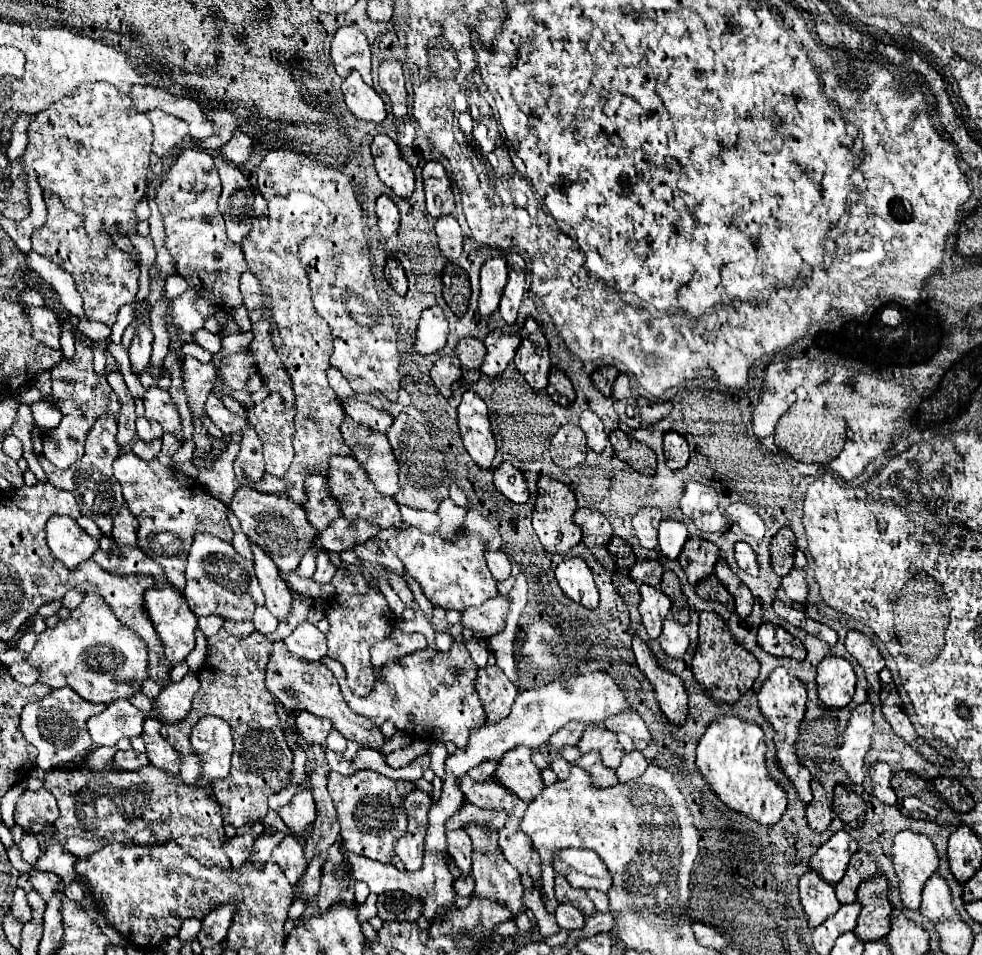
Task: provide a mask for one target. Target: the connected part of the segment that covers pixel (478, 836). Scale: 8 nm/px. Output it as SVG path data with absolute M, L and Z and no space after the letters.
M468 824L468 828L464 828L468 832L468 836L472 838L474 850L498 850L498 832L484 832L484 828L472 828L472 824Z

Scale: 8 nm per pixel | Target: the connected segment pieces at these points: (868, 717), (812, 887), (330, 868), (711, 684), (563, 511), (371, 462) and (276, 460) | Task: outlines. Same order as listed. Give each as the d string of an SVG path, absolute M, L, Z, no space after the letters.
M864 702L852 710L852 716L844 730L844 740L838 750L840 766L854 784L864 782L866 776L866 764L862 762L870 750L870 736L874 730L872 714L874 706L870 702Z
M808 870L802 878L800 878L800 904L806 912L808 918L808 928L814 930L816 926L820 926L826 918L830 918L832 914L838 912L838 908L842 906L836 900L836 892L832 884L826 884L816 872Z
M332 844L326 850L326 860L322 864L322 882L318 892L320 912L326 912L336 902L354 902L354 884L352 868L338 844Z
M704 612L700 618L698 644L696 644L696 654L692 660L694 678L704 690L704 694L716 704L734 704L740 700L740 696L744 696L752 688L758 676L758 670L760 670L758 660L748 650L740 648L734 642L724 620L714 612Z
M540 478L538 480L538 490L536 490L536 504L532 512L532 528L538 534L540 544L544 546L546 552L550 554L566 554L580 542L580 528L574 524L572 516L576 512L576 498L570 486L552 480L552 478Z
M346 416L340 430L344 442L352 450L352 456L358 460L360 468L368 472L376 490L384 496L394 496L400 490L398 464L386 434L370 432L366 424L354 422L350 416Z
M270 394L260 404L252 406L246 414L256 428L258 438L262 440L266 472L284 476L294 458L294 408L288 408L280 394Z

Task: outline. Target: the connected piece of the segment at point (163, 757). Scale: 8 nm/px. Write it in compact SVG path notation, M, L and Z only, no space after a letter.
M156 718L144 720L142 740L146 744L148 760L150 760L150 764L154 764L170 774L178 774L182 756L168 742L164 742L164 738L160 736L160 728L162 728L162 724Z

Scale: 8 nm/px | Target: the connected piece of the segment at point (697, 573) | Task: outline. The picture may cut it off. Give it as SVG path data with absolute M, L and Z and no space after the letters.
M692 536L684 544L684 548L682 548L680 556L678 556L678 562L684 568L686 578L688 578L688 582L692 586L706 580L714 572L716 560L720 560L718 546L708 542L708 540L702 540L698 536Z

